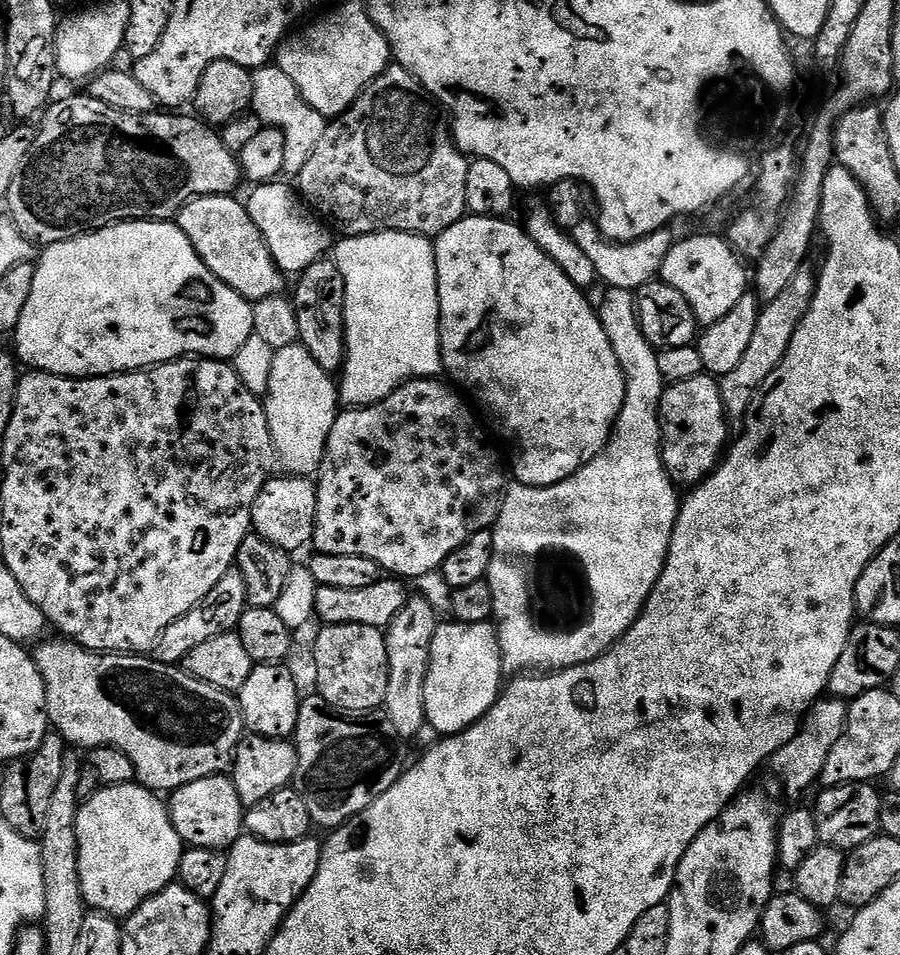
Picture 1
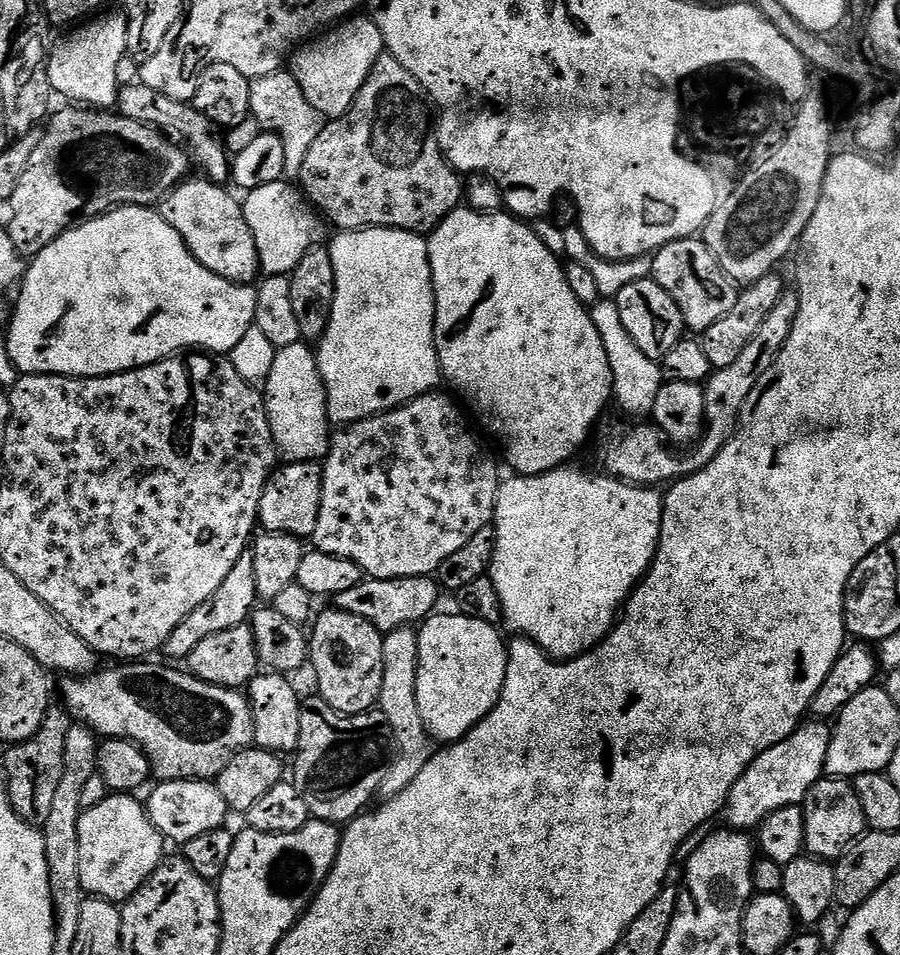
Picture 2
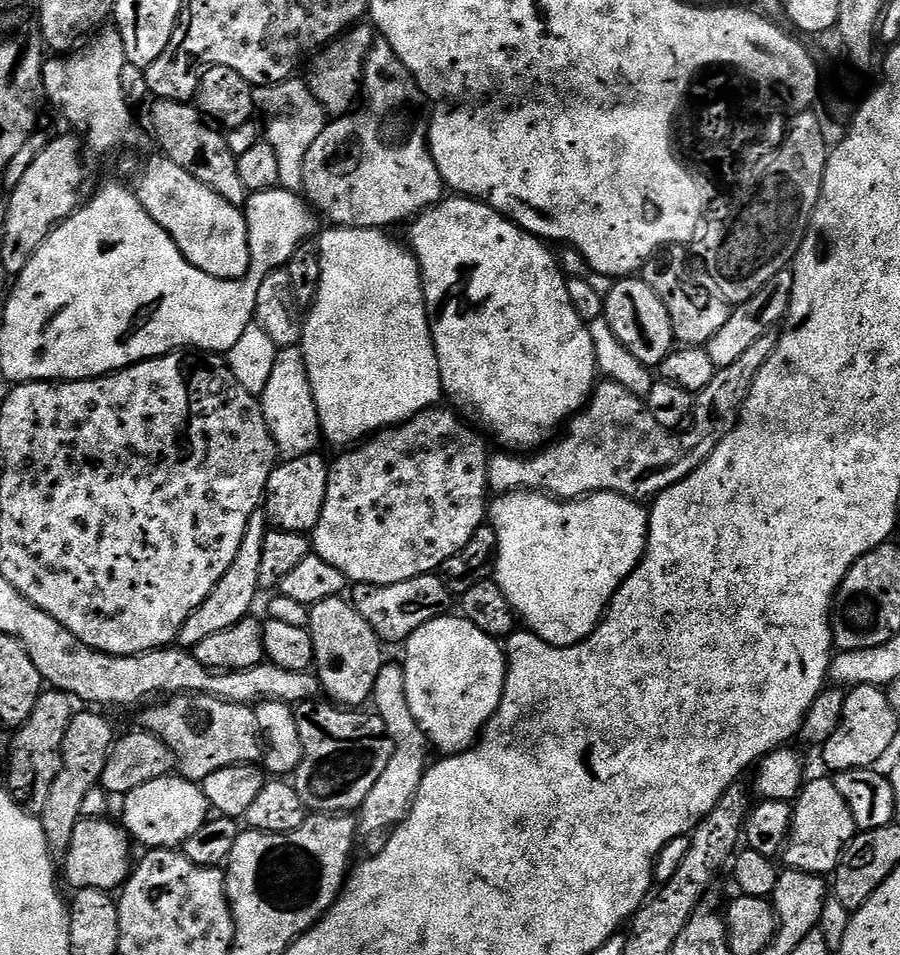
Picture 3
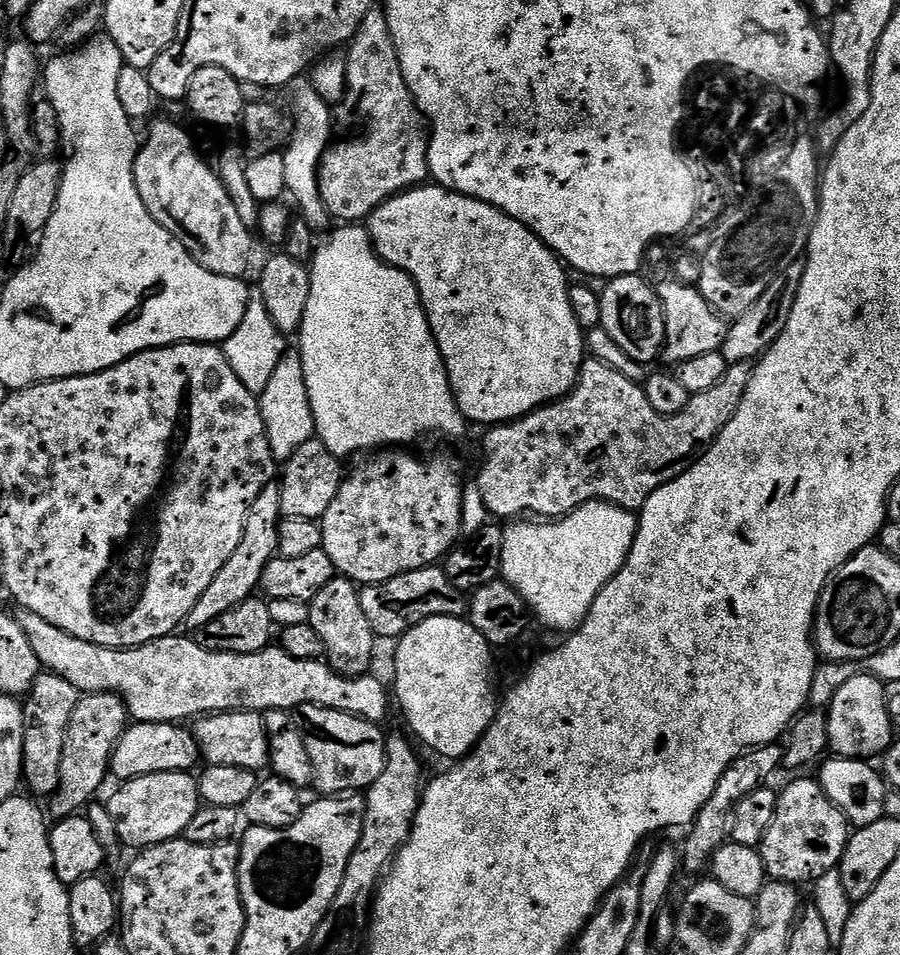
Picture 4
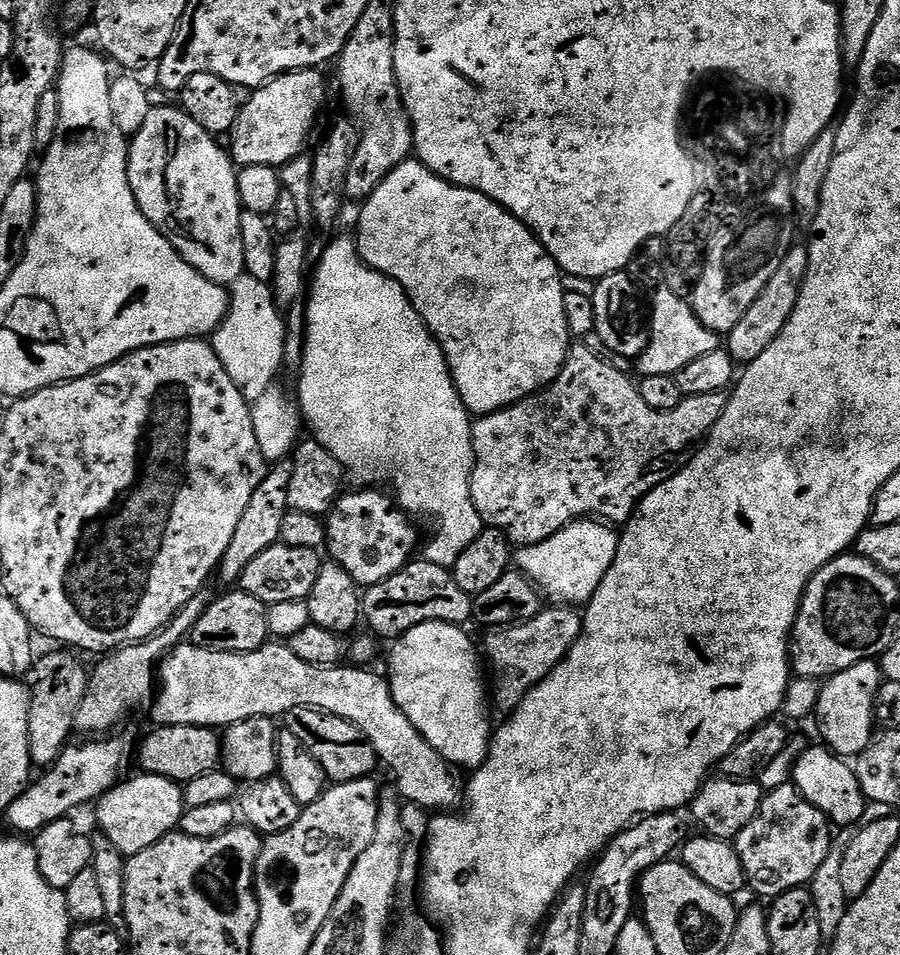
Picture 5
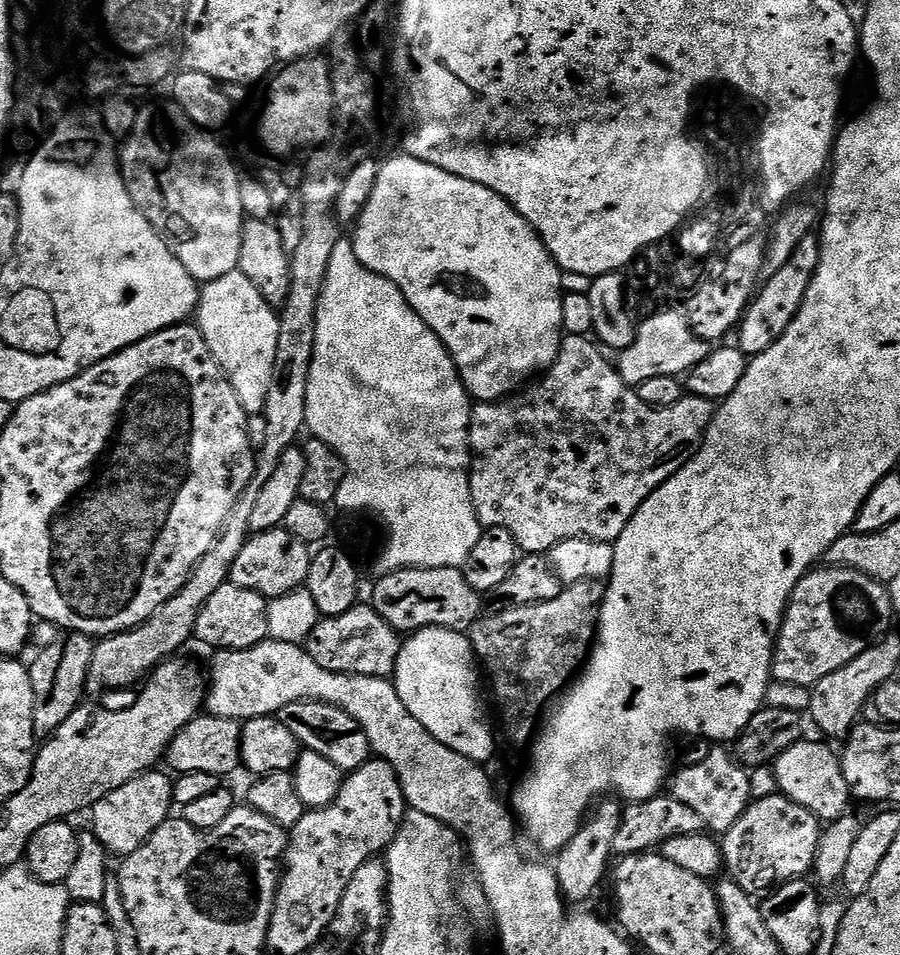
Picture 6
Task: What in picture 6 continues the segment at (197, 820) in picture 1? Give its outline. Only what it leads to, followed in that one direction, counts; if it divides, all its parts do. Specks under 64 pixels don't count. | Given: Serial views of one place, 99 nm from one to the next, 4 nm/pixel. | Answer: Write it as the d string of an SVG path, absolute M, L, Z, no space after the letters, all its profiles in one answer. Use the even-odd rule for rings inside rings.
M160 770L143 772L138 778L126 782L126 786L118 786L118 790L110 790L106 798L102 798L90 810L92 824L90 830L102 842L109 854L123 858L134 854L170 818L172 803L173 781L167 780Z

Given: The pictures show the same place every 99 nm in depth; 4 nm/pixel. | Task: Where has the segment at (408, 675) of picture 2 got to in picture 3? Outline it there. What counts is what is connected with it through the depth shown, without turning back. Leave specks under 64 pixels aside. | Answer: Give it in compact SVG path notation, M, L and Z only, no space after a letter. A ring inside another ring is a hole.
M385 662L382 670L378 670L378 682L374 682L370 704L376 715L382 718L382 722L386 722L388 737L392 739L392 753L386 770L382 770L382 778L374 782L370 794L366 794L366 798L359 806L358 832L361 837L383 837L391 833L392 829L408 815L408 809L418 794L424 773L430 767L430 745L422 726L418 726L410 710L410 702L406 702L406 678L399 663Z

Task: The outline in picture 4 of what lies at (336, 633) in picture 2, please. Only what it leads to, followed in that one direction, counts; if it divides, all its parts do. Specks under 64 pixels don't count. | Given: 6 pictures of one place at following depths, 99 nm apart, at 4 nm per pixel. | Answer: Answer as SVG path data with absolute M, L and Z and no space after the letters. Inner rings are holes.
M347 578L331 580L308 603L308 625L318 634L324 647L326 662L340 676L362 676L372 664L372 651L378 637L372 631L366 614L362 614L362 602L357 585Z

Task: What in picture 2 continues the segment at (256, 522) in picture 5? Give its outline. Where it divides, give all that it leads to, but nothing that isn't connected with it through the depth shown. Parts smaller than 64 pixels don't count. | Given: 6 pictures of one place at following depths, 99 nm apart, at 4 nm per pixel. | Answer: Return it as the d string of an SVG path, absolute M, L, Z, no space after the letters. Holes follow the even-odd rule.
M245 550L238 562L234 562L234 570L226 574L226 582L222 582L222 586L218 586L218 590L214 590L214 594L210 594L210 598L206 598L206 602L198 606L198 610L190 610L190 614L186 614L186 618L182 618L178 626L174 626L174 634L170 634L170 638L166 638L164 643L163 655L168 655L167 659L172 662L187 661L190 650L196 649L205 638L210 638L210 634L222 634L222 630L234 630L234 626L249 623L257 604L254 558L251 551Z

